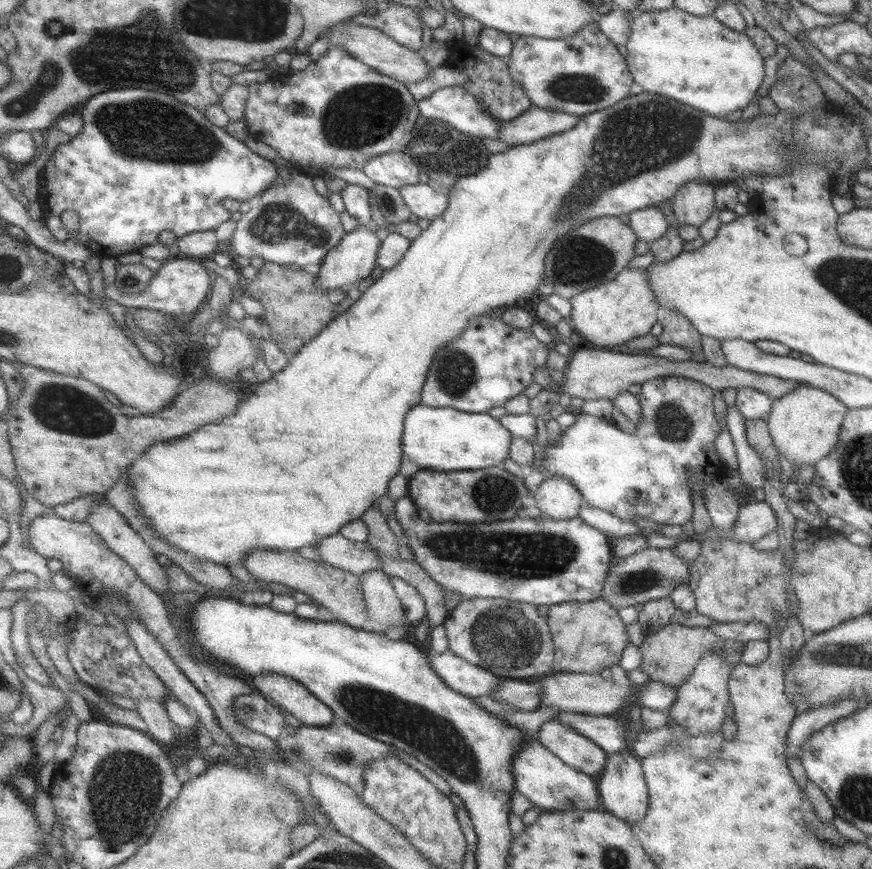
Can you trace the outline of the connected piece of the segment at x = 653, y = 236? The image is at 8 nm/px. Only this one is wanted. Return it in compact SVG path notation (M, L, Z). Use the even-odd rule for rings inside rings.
M646 207L629 214L630 226L637 237L651 243L665 234L670 226L668 217L658 207Z

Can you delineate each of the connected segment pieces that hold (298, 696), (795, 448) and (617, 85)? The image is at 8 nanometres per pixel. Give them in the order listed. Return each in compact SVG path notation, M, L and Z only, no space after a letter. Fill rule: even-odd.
M268 673L253 677L259 692L284 707L304 725L326 727L334 724L337 714L305 684L283 674Z
M799 384L794 391L773 400L772 413L766 422L778 452L794 467L800 468L802 465L815 466L832 452L848 412L849 409L828 392Z
M594 21L576 36L550 40L538 36L521 36L514 53L506 58L512 76L532 99L533 108L587 115L619 102L630 95L634 82L624 56Z

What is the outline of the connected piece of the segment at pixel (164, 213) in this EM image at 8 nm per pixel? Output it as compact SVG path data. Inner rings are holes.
M119 88L93 96L92 100L79 110L79 112L84 112L84 130L78 136L73 137L71 141L60 143L50 157L45 171L41 176L40 193L42 194L40 194L39 203L47 225L61 241L72 238L72 235L70 235L70 232L64 226L64 222L62 222L62 214L70 209L77 211L80 214L80 228L76 239L82 241L86 246L92 248L92 250L95 250L95 254L101 259L108 257L118 259L119 256L124 254L139 252L144 246L158 244L160 242L160 234L164 230L173 232L178 238L188 236L188 234L192 234L193 232L217 230L224 223L232 220L233 213L222 204L222 200L229 198L240 202L249 201L254 203L266 191L275 186L281 172L274 161L256 154L246 142L238 140L227 129L217 125L207 113L176 98L176 96L166 94L166 92L148 90L147 88Z

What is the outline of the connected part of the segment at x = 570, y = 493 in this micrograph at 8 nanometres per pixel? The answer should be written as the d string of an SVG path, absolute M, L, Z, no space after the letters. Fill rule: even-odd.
M550 476L537 491L537 506L544 519L556 521L581 517L584 495L581 490L563 476Z

